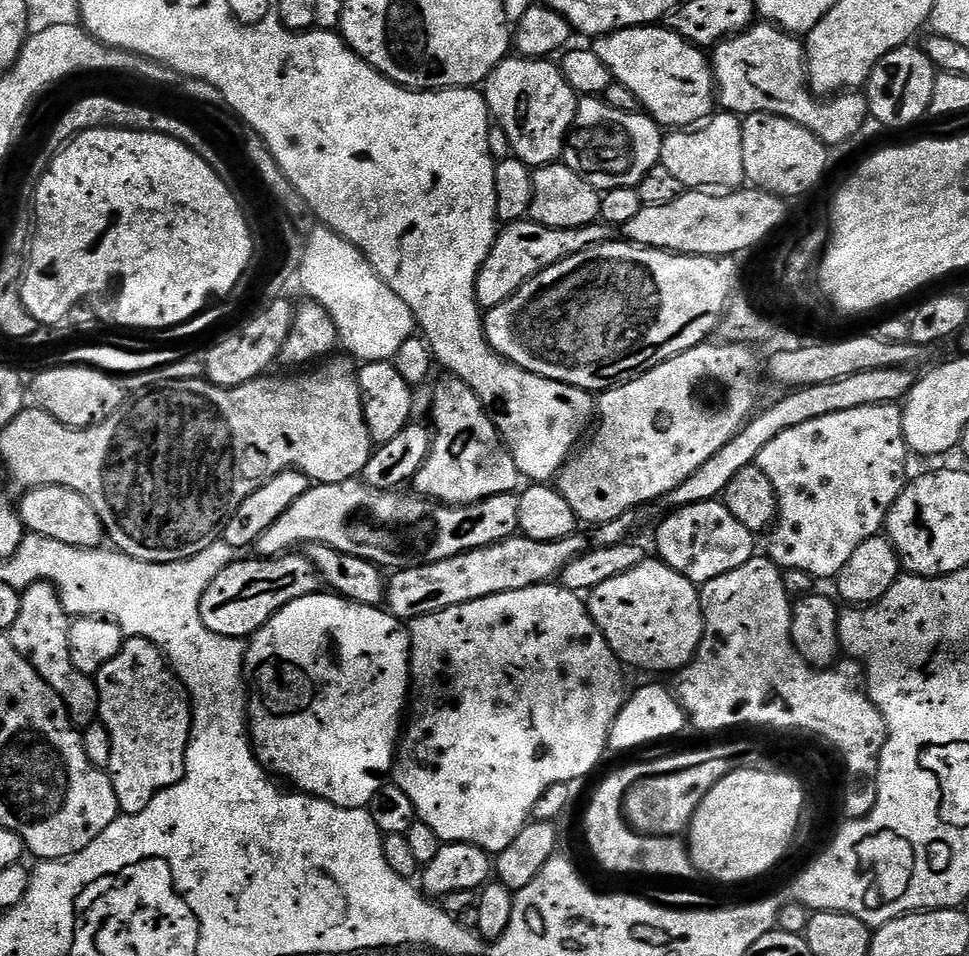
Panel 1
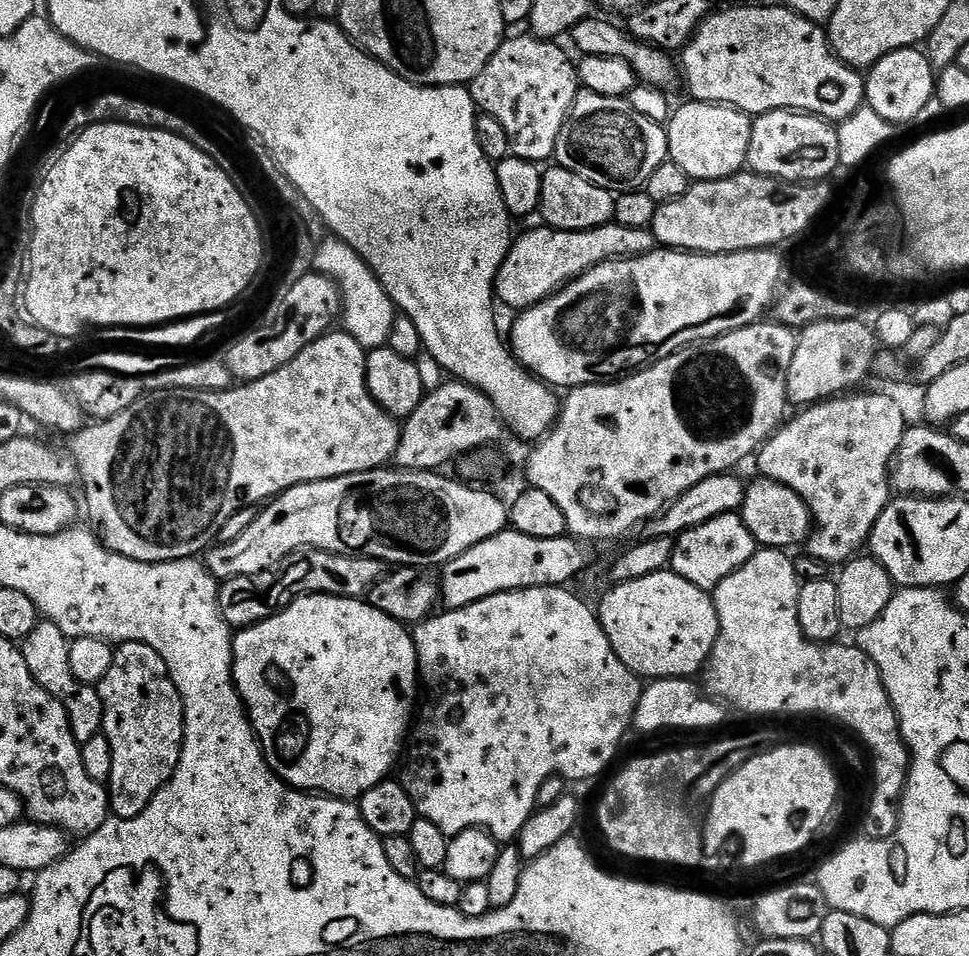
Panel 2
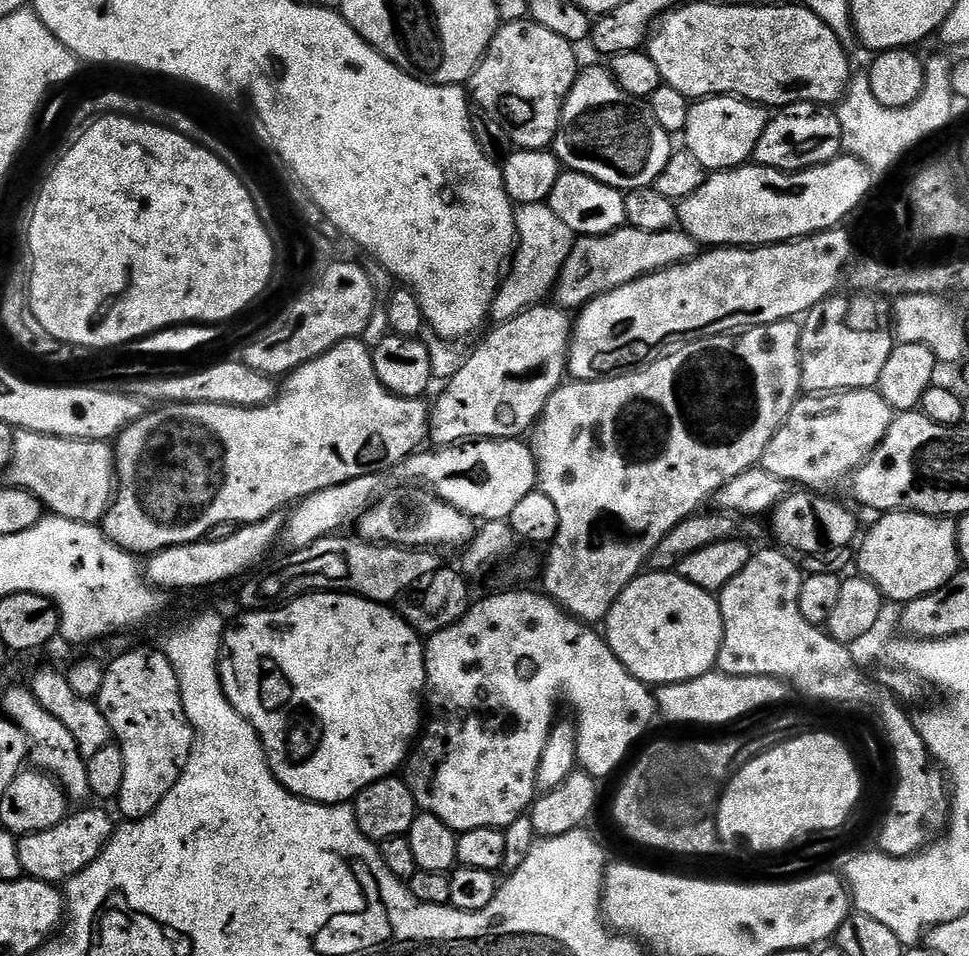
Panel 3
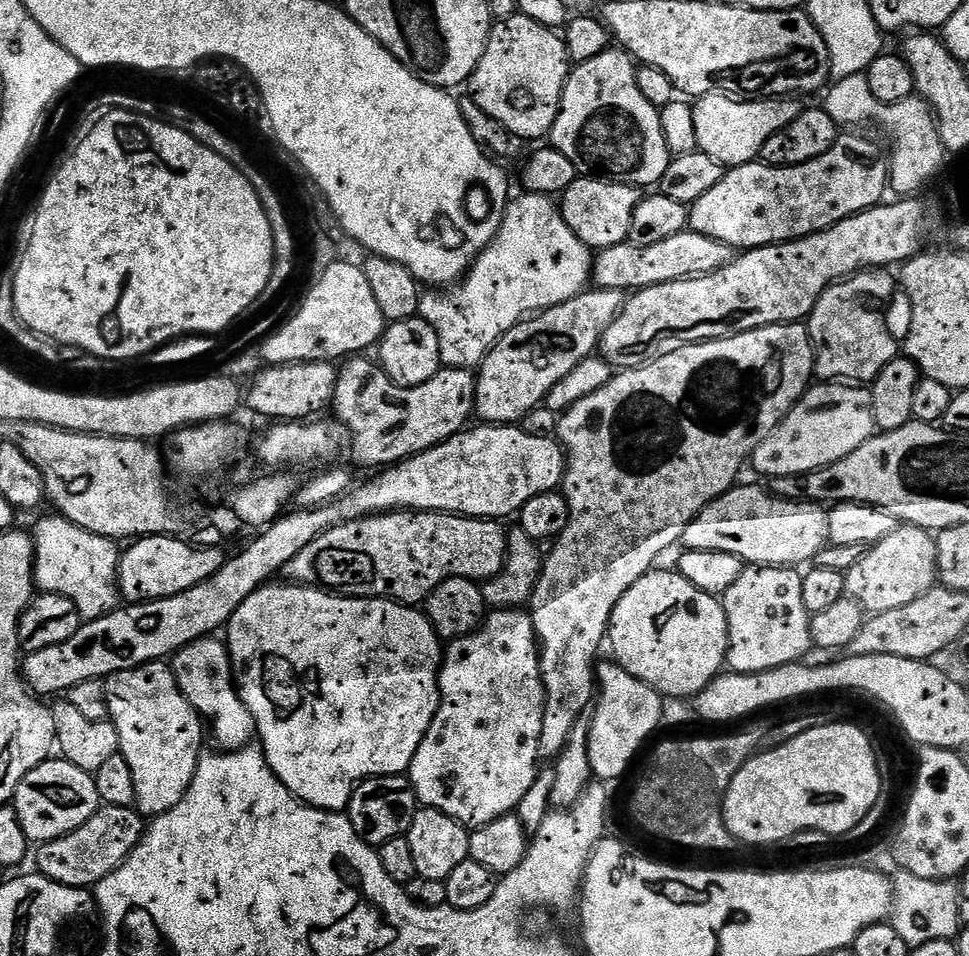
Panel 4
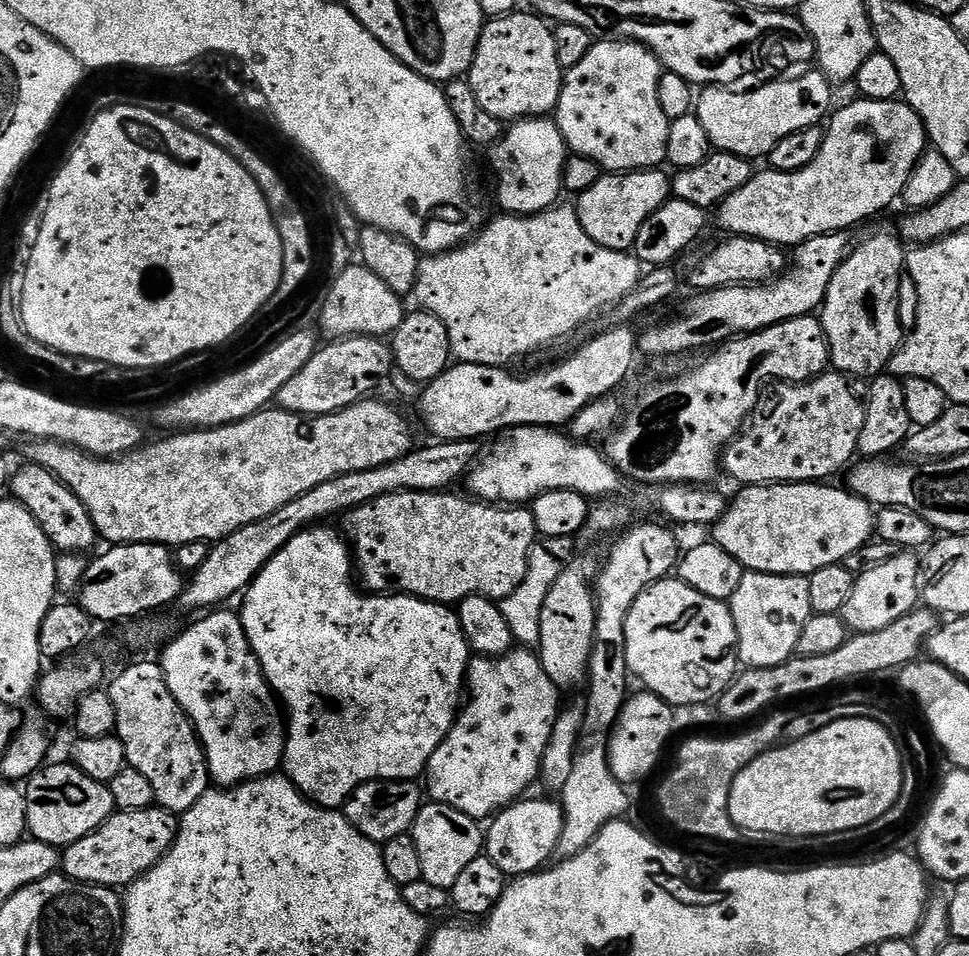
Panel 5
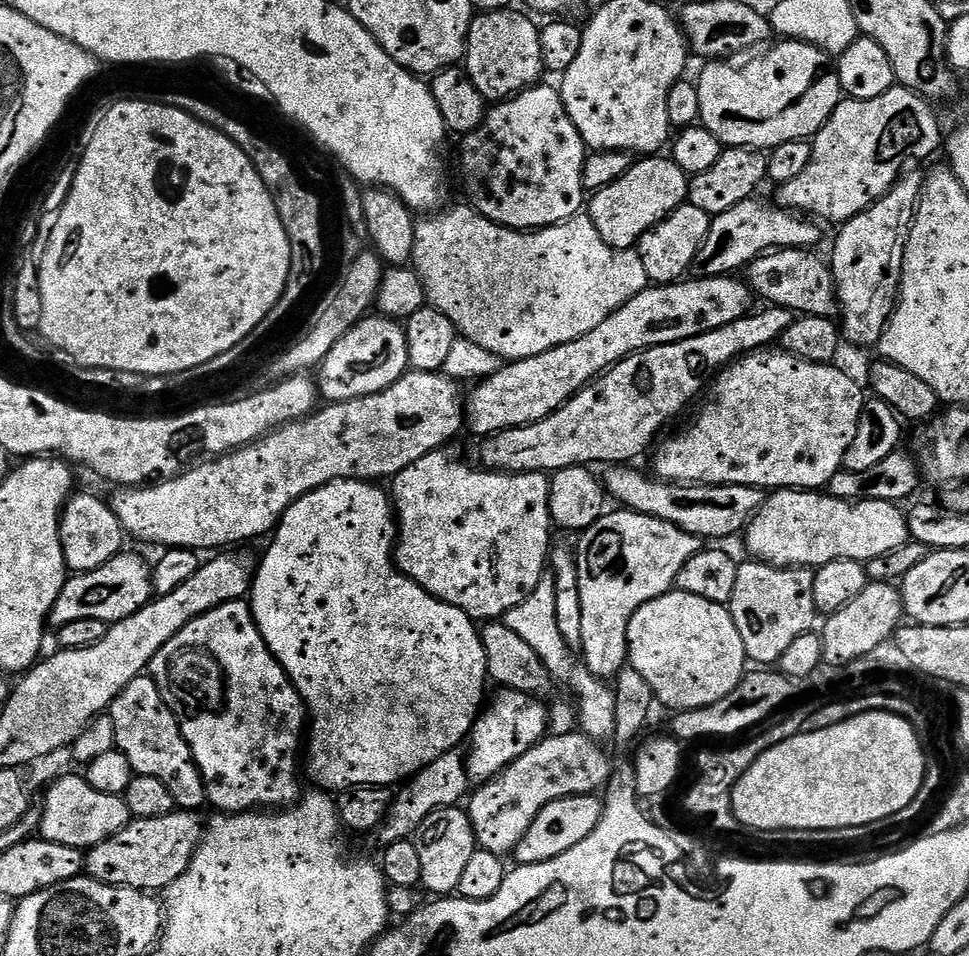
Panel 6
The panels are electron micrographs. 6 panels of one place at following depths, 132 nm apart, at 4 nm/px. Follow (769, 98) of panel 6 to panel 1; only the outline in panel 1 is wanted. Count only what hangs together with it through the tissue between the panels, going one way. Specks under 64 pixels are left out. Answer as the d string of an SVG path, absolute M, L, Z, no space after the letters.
M720 110L695 130L669 131L660 141L659 164L666 166L688 190L739 189L745 183L741 117L735 112Z

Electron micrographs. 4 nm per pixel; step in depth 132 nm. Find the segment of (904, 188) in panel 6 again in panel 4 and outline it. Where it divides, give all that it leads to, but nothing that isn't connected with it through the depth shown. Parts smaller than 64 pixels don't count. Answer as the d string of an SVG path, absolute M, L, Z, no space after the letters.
M865 270L849 276L837 283L832 284L818 298L818 302L812 307L812 315L807 317L806 323L808 333L812 339L812 352L816 355L816 371L815 375L824 382L871 382L875 380L877 374L884 369L898 355L898 340L892 337L892 332L888 329L888 324L884 321L884 316L880 313L880 303L888 300L892 296L892 291L897 291L898 284L894 279L893 273L888 270Z

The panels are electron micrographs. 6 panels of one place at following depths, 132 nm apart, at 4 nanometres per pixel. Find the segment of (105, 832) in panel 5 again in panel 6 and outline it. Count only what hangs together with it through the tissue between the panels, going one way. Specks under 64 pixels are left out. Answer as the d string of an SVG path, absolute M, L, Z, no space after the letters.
M177 810L162 818L133 819L118 834L87 849L84 872L98 882L119 888L139 888L149 894L166 889L190 866L206 831L196 816L192 810Z

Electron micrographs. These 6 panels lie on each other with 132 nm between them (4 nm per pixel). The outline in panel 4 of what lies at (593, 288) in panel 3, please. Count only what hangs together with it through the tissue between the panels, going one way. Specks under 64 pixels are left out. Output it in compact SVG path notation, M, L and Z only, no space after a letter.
M685 230L658 242L658 246L634 246L627 242L618 246L599 249L592 266L591 283L606 290L622 290L625 294L650 286L662 286L666 282L693 280L699 276L709 276L722 270L734 259L734 249L726 242L706 238Z

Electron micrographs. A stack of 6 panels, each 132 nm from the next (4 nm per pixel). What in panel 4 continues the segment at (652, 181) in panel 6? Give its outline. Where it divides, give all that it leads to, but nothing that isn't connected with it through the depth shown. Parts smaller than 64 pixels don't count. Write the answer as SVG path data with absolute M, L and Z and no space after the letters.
M581 175L562 193L558 203L566 226L570 226L570 230L574 230L574 234L582 238L585 246L599 250L627 241L630 234L630 218L634 218L634 210L641 198L642 192L639 187Z

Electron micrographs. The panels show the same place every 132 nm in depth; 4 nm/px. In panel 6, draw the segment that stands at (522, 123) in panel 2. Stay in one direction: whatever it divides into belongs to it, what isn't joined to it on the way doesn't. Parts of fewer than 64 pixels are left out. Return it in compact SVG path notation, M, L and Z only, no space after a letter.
M512 11L473 15L468 31L468 46L462 64L474 86L478 86L478 94L482 94L489 102L512 99L524 89L533 87L539 81L536 79L546 72L538 24L523 11Z

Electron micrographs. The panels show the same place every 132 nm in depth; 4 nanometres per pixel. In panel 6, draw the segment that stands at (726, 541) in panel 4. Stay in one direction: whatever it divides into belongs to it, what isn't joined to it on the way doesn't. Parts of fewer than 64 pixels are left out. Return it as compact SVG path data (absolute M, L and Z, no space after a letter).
M781 488L773 491L756 512L755 518L748 523L747 536L751 555L761 564L772 564L775 568L810 568L813 570L829 564L832 560L867 562L887 552L898 550L910 539L905 509L893 502L839 500L820 490L798 488Z

